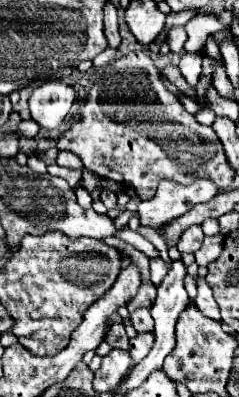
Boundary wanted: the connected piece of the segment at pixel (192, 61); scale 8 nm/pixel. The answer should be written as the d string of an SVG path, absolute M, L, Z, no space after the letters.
M184 53L180 57L180 63L178 63L184 79L188 81L188 85L196 85L198 79L200 79L200 69L202 69L202 53Z

